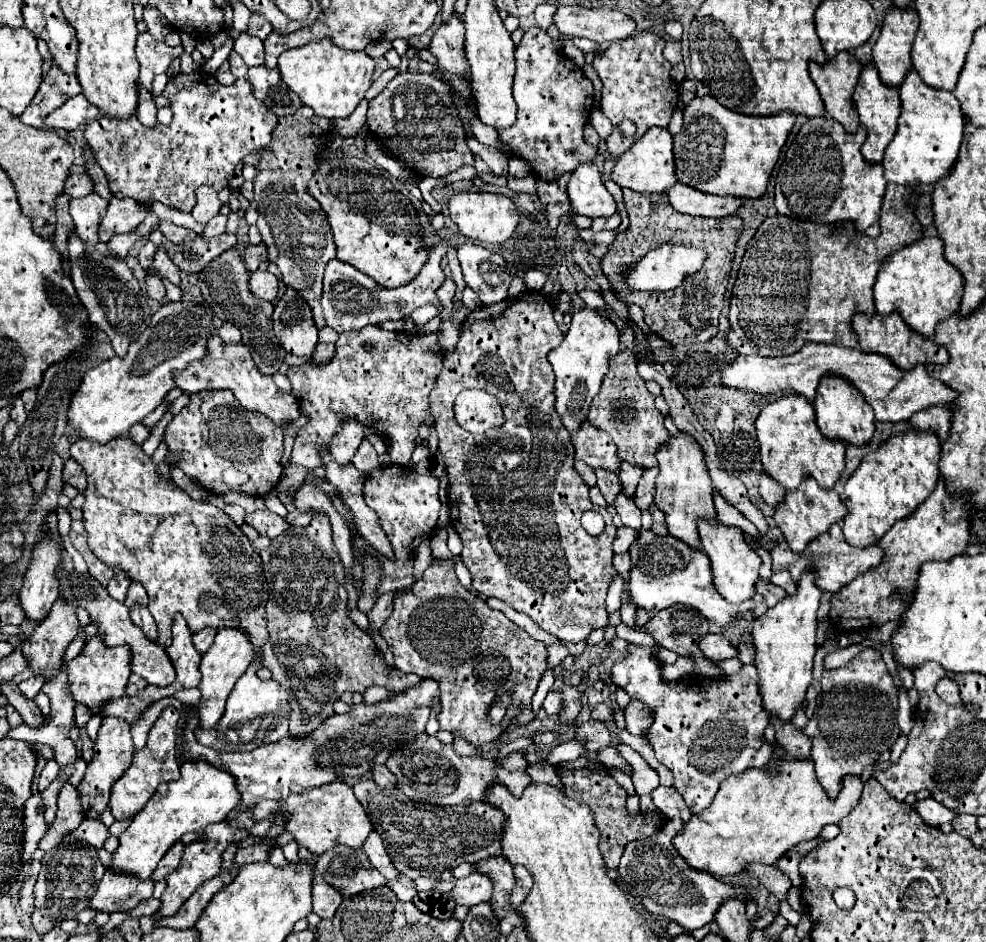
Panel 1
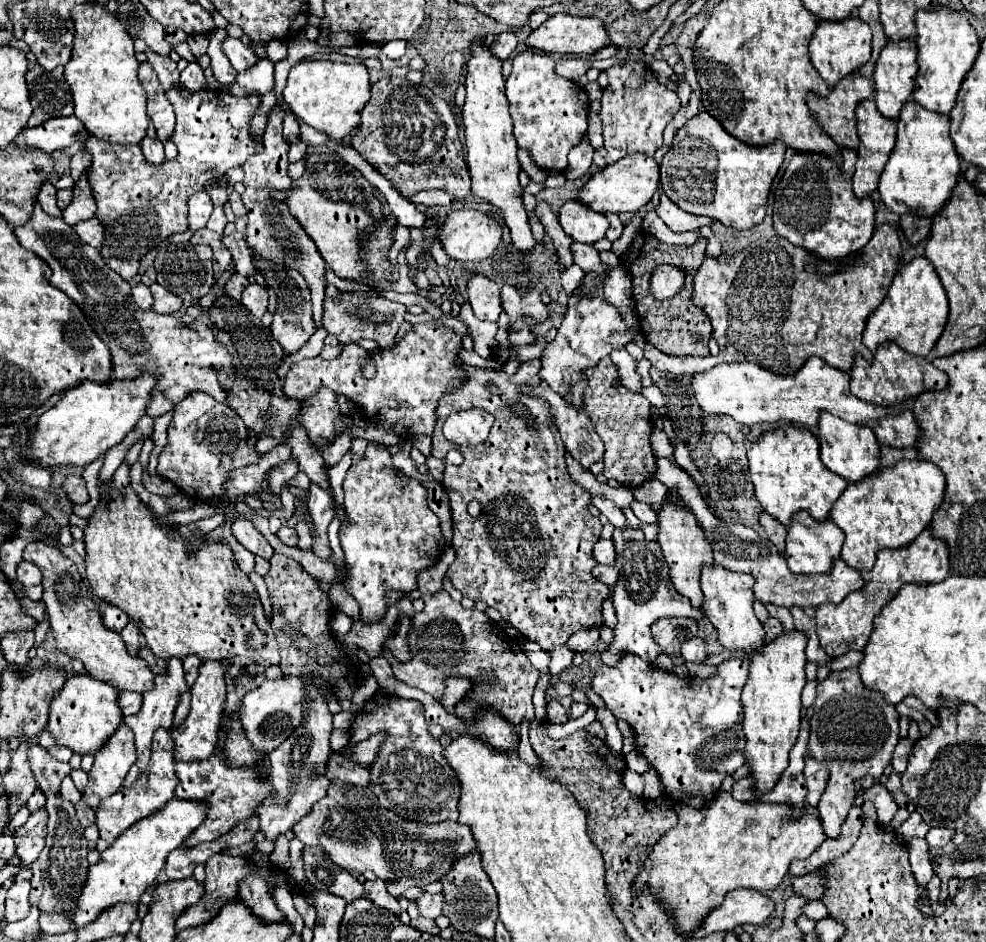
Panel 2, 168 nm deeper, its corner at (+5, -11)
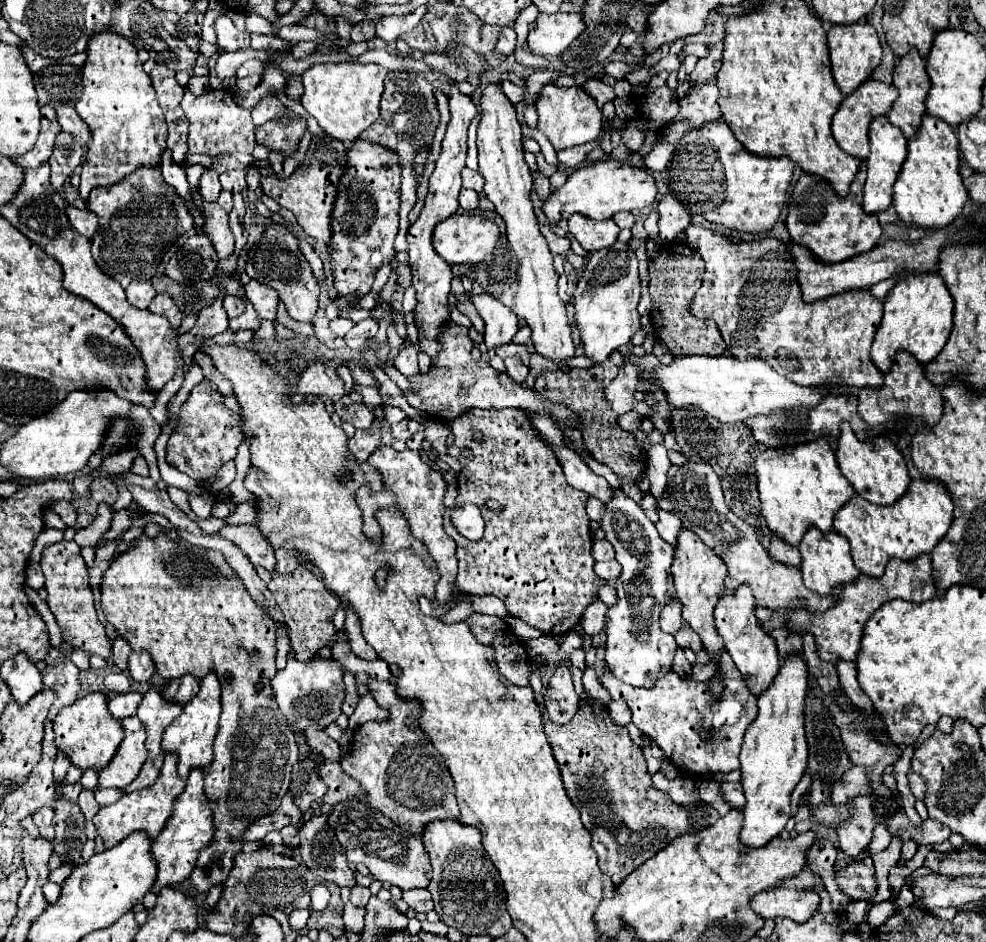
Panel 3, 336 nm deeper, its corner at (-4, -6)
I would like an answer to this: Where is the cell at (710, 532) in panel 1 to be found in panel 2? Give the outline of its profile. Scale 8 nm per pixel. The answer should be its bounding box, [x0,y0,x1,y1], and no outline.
[700,567,764,655]

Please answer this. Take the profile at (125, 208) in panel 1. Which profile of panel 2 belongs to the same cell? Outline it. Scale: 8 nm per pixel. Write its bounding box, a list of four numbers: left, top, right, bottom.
[72,217,104,247]

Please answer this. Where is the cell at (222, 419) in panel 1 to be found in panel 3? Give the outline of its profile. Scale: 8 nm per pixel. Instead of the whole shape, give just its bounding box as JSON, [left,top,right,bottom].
[167,380,243,482]

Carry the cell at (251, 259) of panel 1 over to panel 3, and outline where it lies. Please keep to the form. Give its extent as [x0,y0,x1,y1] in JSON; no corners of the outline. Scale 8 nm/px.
[223,296,247,318]

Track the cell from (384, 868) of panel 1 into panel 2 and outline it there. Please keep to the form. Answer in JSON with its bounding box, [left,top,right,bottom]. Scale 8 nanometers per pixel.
[364,879,400,915]

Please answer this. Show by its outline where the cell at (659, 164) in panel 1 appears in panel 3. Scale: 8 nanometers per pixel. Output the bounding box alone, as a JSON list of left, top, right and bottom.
[543,160,657,224]

